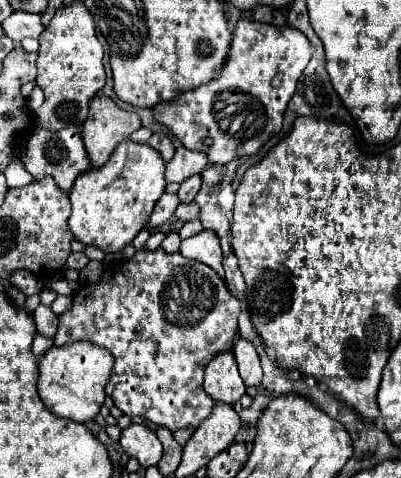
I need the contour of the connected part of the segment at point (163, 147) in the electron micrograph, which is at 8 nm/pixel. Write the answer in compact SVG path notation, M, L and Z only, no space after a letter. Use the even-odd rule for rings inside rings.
M160 131L160 133L154 133L154 135L150 137L148 145L154 147L154 149L162 155L164 161L168 161L168 159L174 155L174 143L172 143L172 139L170 139L170 135L166 135L166 133L162 133L162 131Z

